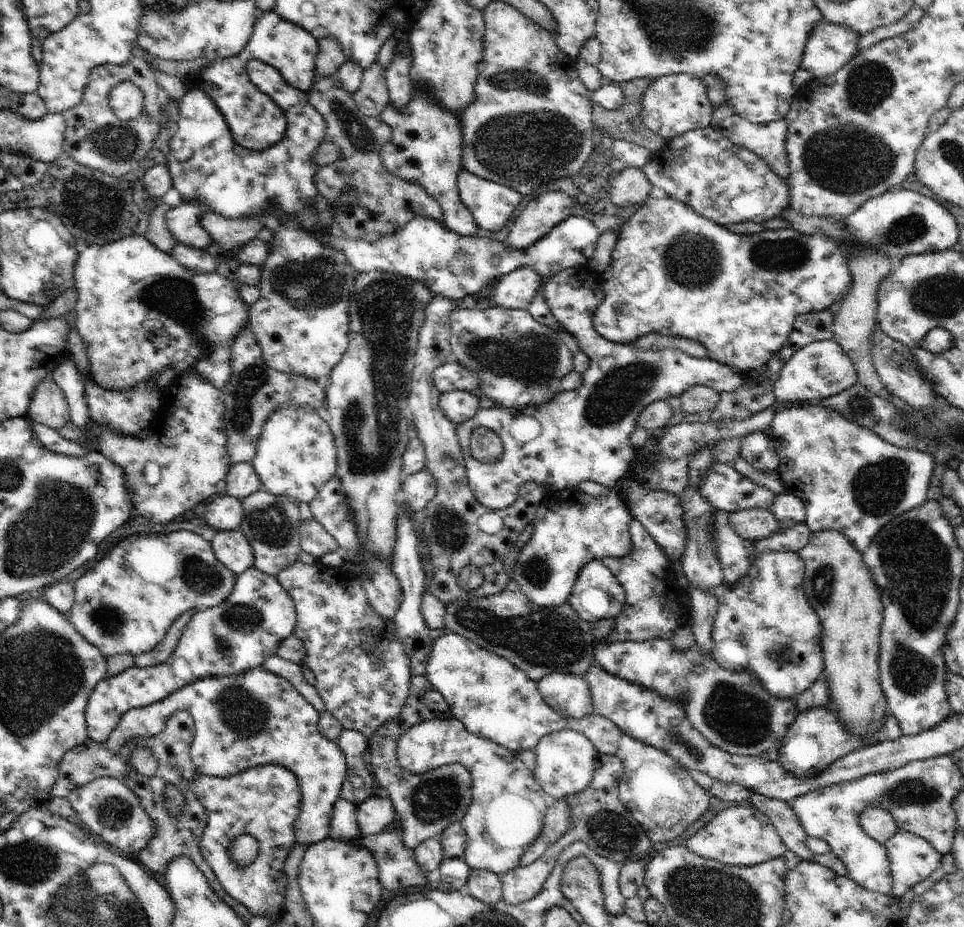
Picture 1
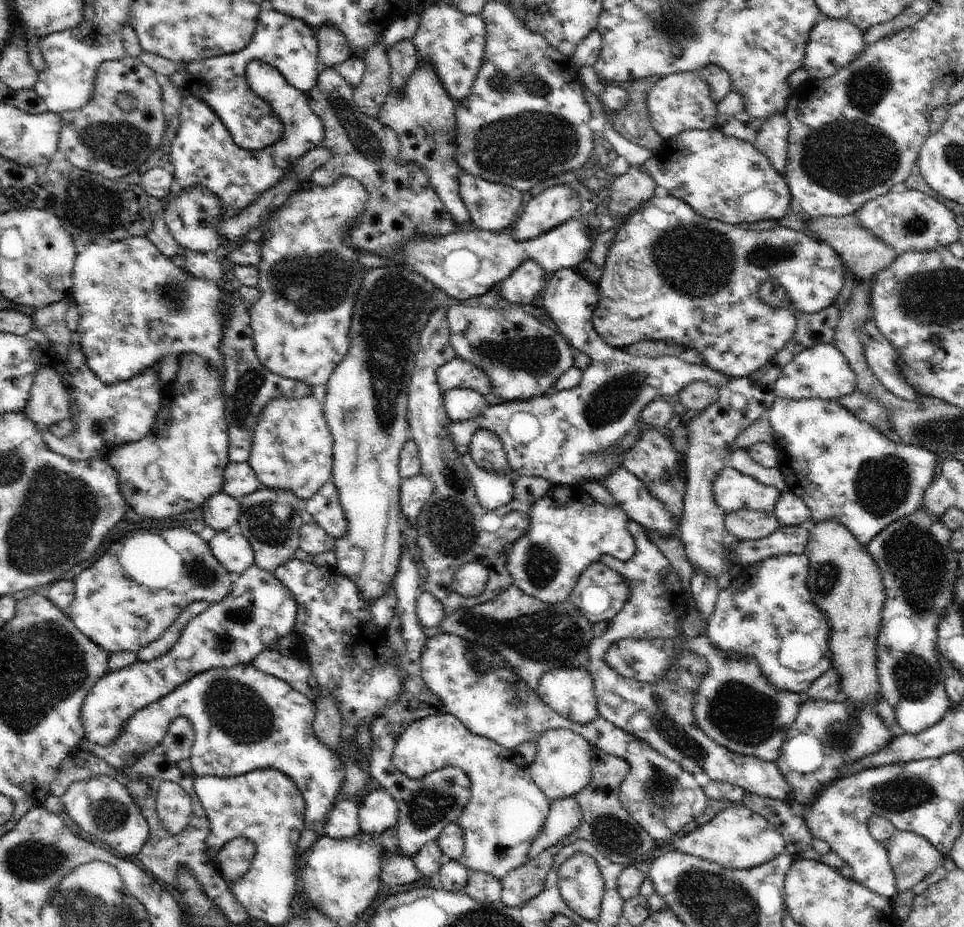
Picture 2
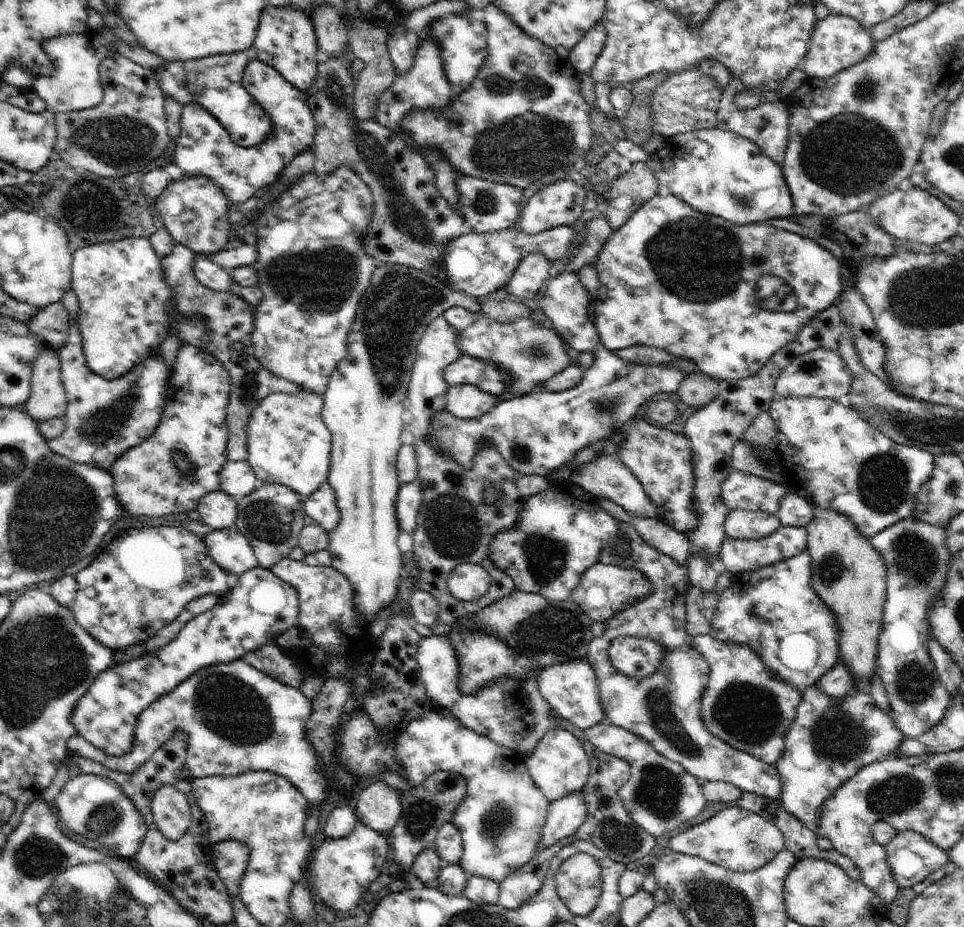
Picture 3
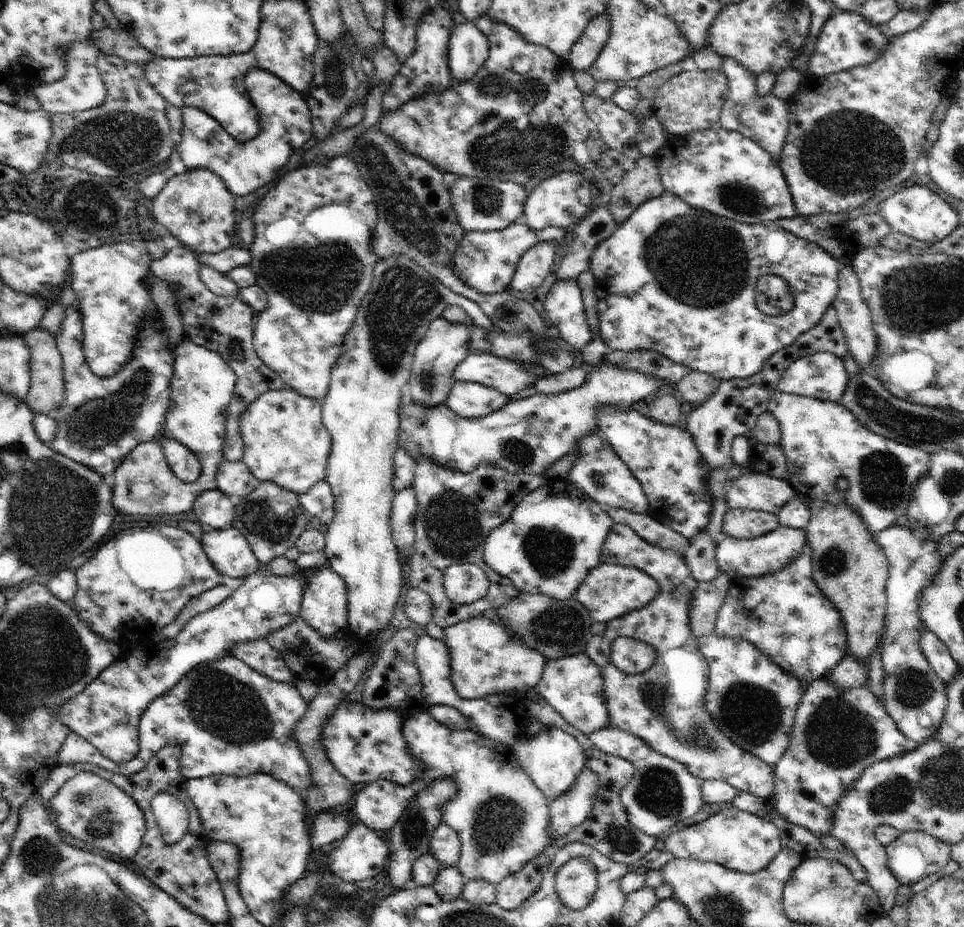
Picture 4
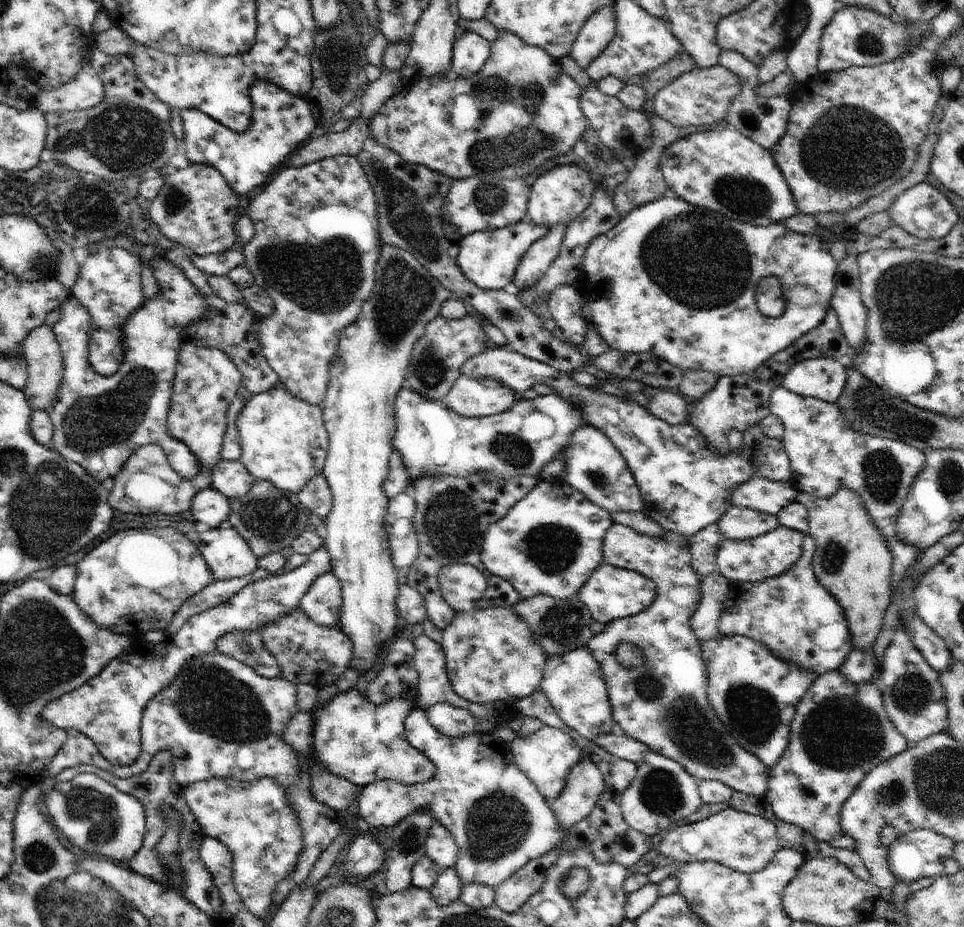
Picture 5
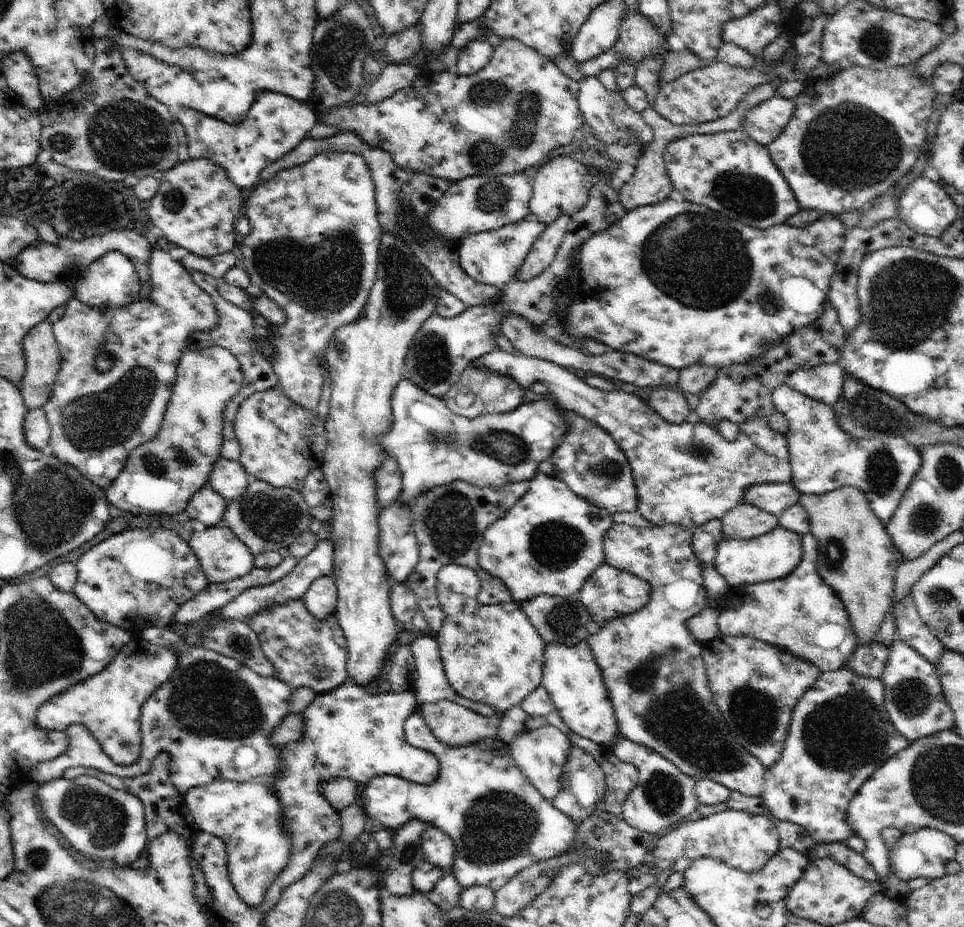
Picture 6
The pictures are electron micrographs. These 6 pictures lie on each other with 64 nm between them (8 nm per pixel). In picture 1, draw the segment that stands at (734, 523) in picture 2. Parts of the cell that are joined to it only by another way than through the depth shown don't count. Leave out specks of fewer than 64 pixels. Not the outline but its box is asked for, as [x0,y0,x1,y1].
[729,509,780,542]

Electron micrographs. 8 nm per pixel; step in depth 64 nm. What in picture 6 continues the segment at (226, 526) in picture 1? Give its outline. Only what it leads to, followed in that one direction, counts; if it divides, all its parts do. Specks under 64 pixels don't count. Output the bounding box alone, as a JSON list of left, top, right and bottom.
[186,483,229,527]

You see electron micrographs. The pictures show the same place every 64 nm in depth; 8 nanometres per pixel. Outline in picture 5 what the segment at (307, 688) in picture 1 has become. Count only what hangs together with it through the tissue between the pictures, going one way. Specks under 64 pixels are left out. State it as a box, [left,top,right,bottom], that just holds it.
[216,631,283,678]

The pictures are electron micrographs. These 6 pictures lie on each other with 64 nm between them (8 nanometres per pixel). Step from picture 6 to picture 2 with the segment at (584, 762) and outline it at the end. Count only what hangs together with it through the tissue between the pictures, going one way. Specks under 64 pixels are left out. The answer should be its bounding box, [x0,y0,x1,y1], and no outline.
[528,795,584,861]

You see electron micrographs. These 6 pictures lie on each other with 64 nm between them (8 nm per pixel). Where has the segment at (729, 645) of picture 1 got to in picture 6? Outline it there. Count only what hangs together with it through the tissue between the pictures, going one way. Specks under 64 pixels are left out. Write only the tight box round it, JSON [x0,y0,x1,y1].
[716,533,856,672]

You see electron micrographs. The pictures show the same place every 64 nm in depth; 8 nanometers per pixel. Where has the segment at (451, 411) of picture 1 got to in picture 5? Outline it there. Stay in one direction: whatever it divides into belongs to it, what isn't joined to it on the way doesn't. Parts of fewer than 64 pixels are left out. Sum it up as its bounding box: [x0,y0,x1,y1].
[442,374,516,418]

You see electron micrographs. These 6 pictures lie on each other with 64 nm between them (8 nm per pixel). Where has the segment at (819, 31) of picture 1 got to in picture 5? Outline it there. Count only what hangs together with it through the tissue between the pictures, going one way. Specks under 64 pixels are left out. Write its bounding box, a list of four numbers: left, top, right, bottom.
[817,6,930,73]

